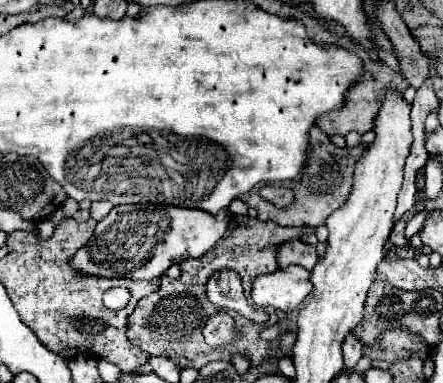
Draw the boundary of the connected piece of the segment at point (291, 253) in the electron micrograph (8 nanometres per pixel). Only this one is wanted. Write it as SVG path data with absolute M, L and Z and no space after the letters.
M290 240L276 248L276 260L278 260L278 268L298 264L298 266L304 266L306 270L312 270L318 260L318 254L314 246L308 246L300 240Z

